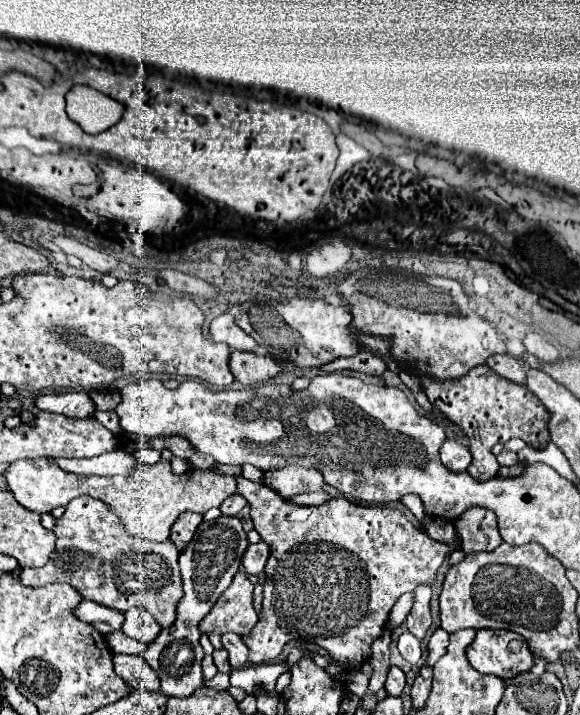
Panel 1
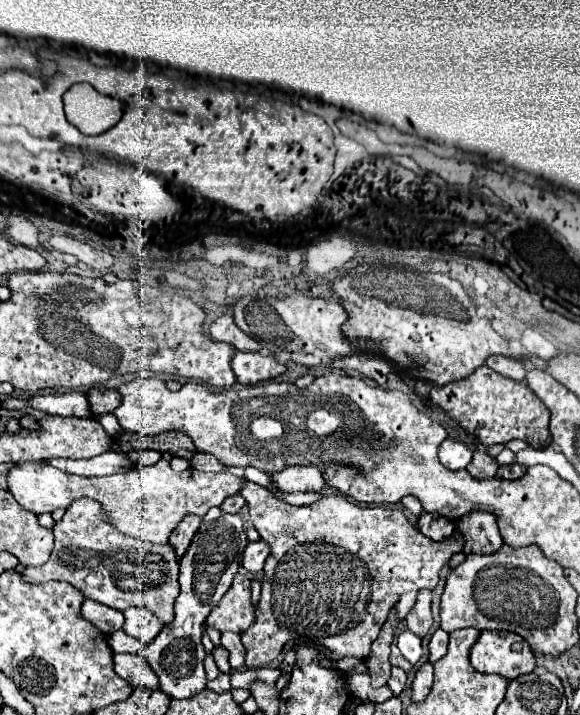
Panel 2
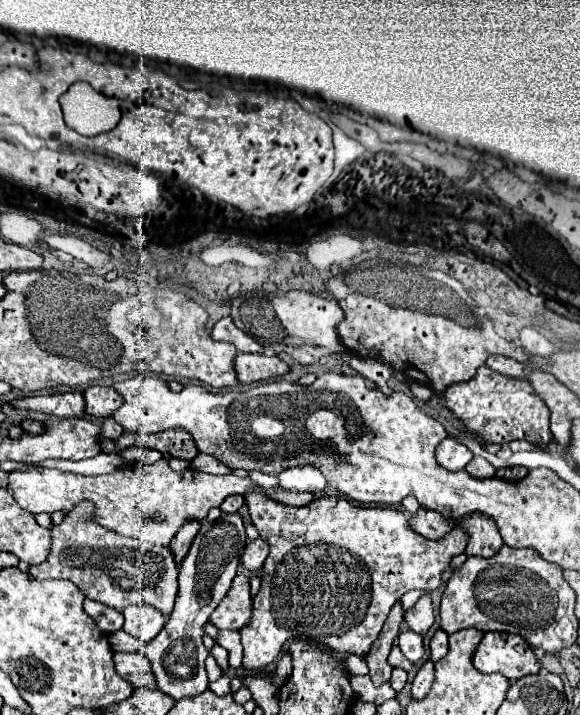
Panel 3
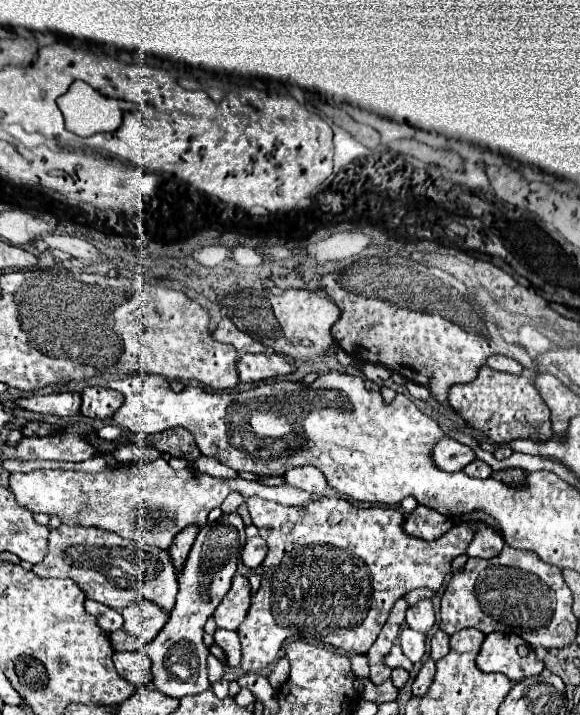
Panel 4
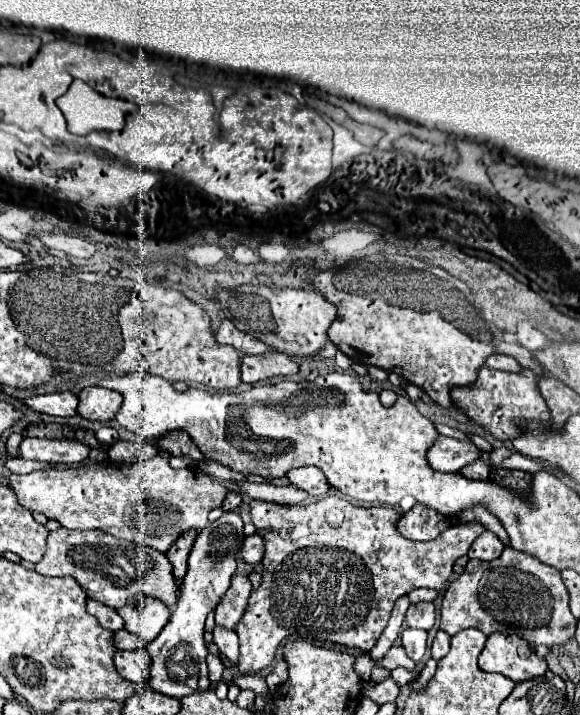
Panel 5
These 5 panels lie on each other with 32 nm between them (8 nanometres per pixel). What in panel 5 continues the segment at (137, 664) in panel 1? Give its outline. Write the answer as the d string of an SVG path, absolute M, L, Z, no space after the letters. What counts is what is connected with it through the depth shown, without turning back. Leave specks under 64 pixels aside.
M146 648L140 650L120 650L114 654L116 670L122 678L132 682L148 682L150 676L150 656Z

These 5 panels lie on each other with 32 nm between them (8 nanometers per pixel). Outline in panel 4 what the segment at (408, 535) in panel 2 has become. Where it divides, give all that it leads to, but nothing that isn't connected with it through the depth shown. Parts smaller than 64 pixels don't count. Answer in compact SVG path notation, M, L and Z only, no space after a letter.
M336 494L322 496L306 506L282 506L256 496L248 498L246 504L252 524L268 544L268 554L262 562L262 584L252 594L248 616L238 628L242 644L240 668L244 672L258 672L272 664L282 642L294 638L316 638L344 652L366 654L386 624L394 602L414 588L440 590L452 570L452 560L466 554L476 532L474 526L462 522L434 542L416 540L402 530L404 516L398 510L384 506L360 508Z

